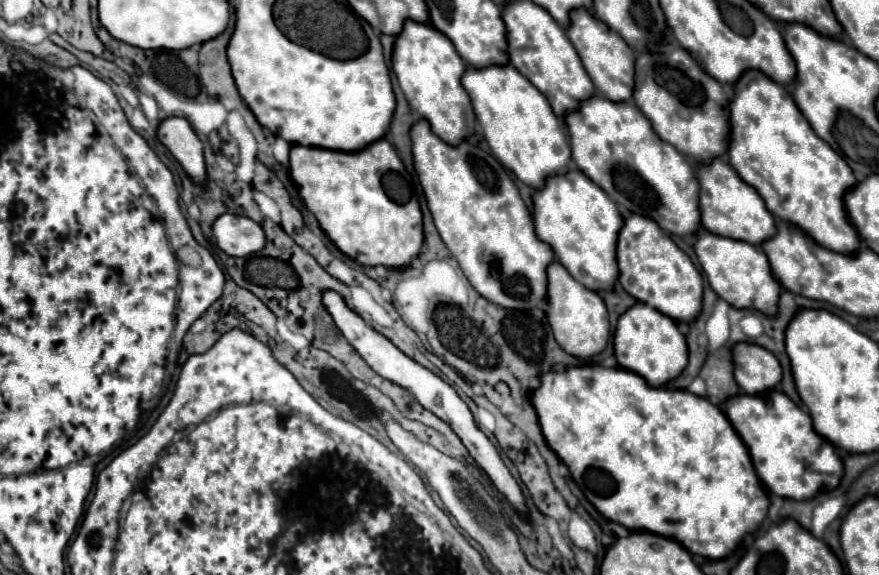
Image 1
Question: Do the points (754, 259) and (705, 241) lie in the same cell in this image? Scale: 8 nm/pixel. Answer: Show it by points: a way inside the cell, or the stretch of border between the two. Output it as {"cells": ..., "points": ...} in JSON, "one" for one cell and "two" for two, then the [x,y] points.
{"cells":"one","points":[[730,251]]}

